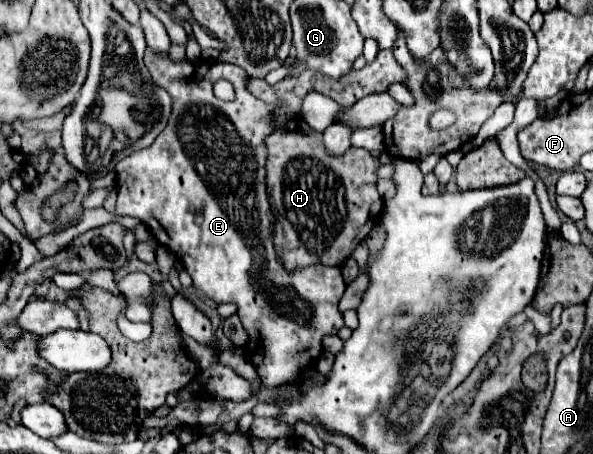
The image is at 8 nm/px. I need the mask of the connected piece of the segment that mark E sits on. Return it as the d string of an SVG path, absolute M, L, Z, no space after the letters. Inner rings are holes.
M156 50L144 52L144 64L148 66L152 80L166 88L172 96L172 114L166 130L154 140L152 146L142 148L116 164L118 200L116 216L132 216L144 222L154 238L168 246L176 258L182 260L186 272L194 280L194 288L202 290L214 302L234 302L242 314L242 324L248 332L248 358L254 364L260 380L268 388L288 384L296 374L308 370L322 354L322 336L336 334L344 320L338 312L338 302L346 290L342 272L322 264L284 270L274 250L274 216L266 194L266 146L264 138L276 130L272 112L280 110L280 104L268 106L254 98L246 88L246 70L224 62L188 60L174 62L168 54L156 54ZM226 78L236 88L234 102L222 102L214 96L212 84ZM274 316L286 316L300 320L270 320Z

